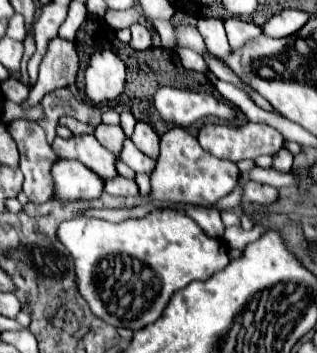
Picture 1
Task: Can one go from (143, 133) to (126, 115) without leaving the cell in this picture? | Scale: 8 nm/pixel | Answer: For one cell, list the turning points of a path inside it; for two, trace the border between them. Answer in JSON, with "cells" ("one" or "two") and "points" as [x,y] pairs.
{"cells":"two","points":[[130,138],[132,136],[134,127],[136,126],[136,123],[139,120]]}

